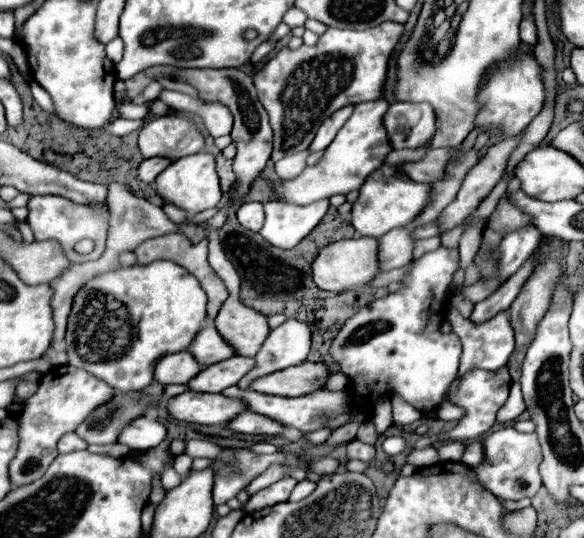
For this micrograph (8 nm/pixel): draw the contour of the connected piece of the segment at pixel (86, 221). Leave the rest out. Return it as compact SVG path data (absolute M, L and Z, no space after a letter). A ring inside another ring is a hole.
M31 196L27 202L29 216L27 222L35 234L35 240L55 240L63 246L65 256L71 262L87 262L87 260L97 260L105 252L105 238L107 238L107 214L105 212L93 212L87 206L77 206L61 196ZM83 238L93 240L95 248L89 254L77 254L75 244Z

